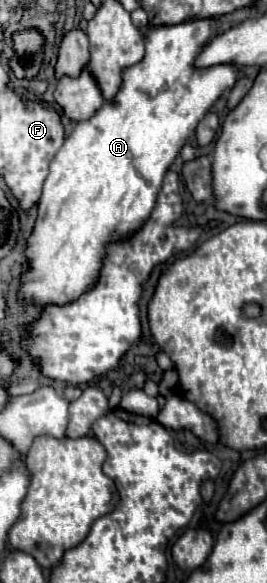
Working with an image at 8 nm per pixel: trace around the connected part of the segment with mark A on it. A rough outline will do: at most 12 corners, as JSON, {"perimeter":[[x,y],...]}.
{"perimeter":[[218,17],[156,25],[146,55],[50,163],[26,303],[98,281],[232,63]]}

